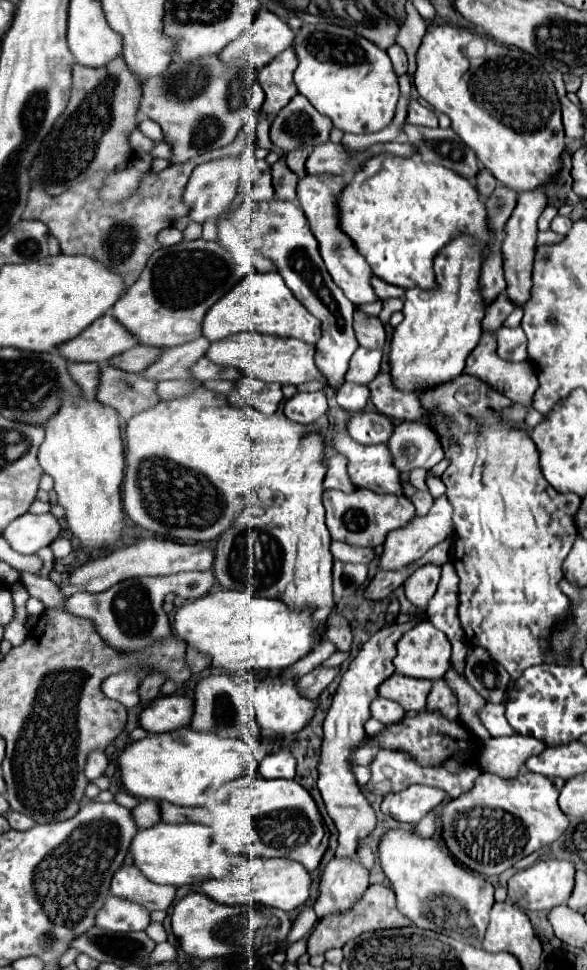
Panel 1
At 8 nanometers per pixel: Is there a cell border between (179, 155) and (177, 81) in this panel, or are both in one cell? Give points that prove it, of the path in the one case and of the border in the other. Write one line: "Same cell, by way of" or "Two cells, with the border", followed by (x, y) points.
Same cell, by way of (182, 150)

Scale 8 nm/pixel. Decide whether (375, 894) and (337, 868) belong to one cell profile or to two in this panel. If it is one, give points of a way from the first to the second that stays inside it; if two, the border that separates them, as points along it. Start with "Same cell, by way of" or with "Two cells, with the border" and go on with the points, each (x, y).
Two cells, with the border (319, 918), (324, 918), (324, 915), (329, 914), (343, 914), (344, 911), (351, 910), (359, 902), (360, 897), (362, 897), (370, 885)

